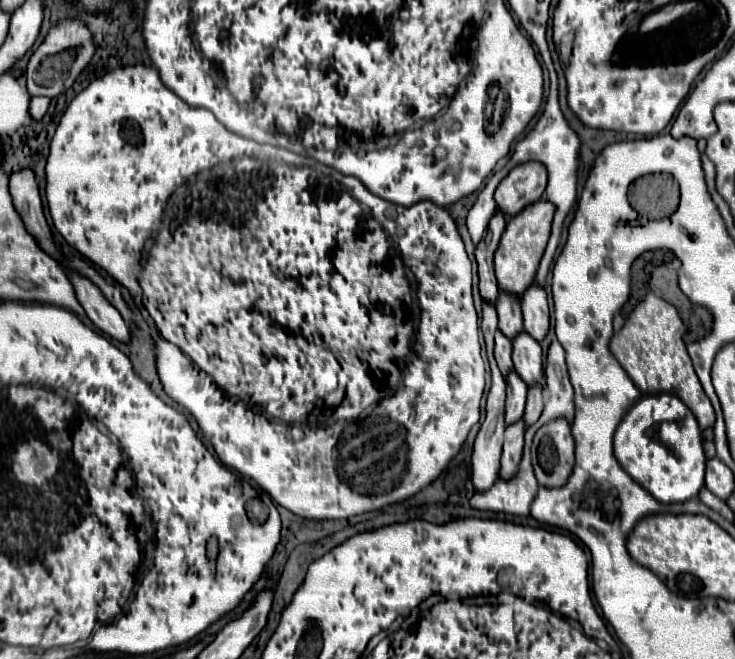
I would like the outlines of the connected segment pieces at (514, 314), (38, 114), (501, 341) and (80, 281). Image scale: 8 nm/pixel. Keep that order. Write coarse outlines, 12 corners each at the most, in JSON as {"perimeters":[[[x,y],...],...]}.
{"perimeters":[[[500,291],[498,329],[512,341],[522,329],[520,301]],[[34,97],[30,101],[30,117],[40,121],[50,99]],[[496,331],[494,357],[508,379],[512,365],[512,343]],[[66,271],[88,319],[106,335],[128,341],[130,329],[104,293]]]}

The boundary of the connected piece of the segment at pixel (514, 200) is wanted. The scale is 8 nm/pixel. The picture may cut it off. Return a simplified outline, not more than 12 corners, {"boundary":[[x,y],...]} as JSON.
{"boundary":[[542,163],[514,167],[496,187],[496,211],[506,219],[542,199]]}

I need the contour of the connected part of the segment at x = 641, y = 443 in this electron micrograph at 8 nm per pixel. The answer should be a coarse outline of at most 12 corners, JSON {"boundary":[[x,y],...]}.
{"boundary":[[672,393],[644,395],[614,457],[662,503],[694,499],[706,457]]}

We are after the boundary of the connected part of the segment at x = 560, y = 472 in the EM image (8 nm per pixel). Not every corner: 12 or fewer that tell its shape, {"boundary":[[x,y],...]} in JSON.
{"boundary":[[570,423],[544,425],[532,443],[540,487],[562,487],[574,467]]}

